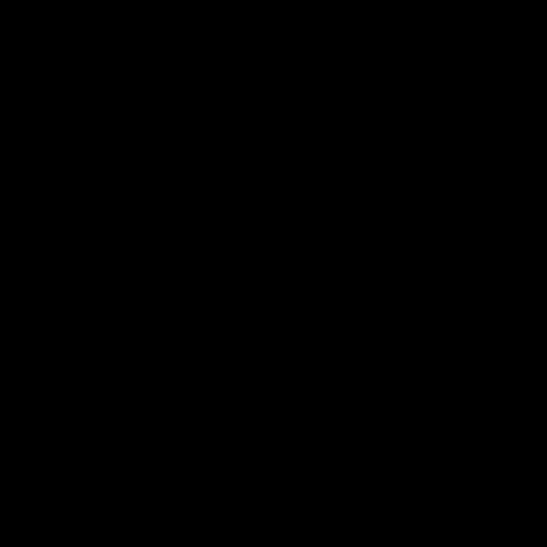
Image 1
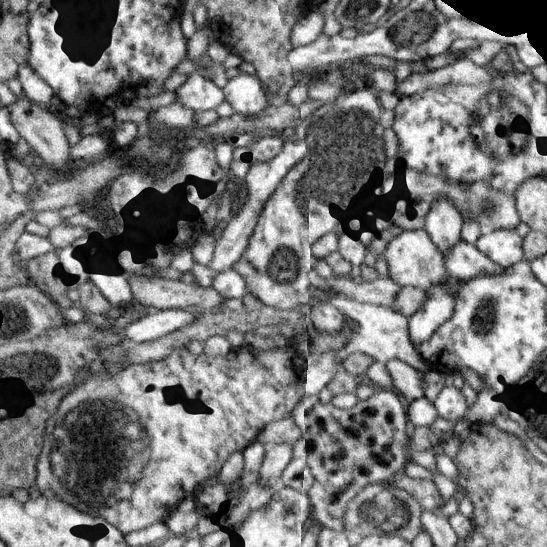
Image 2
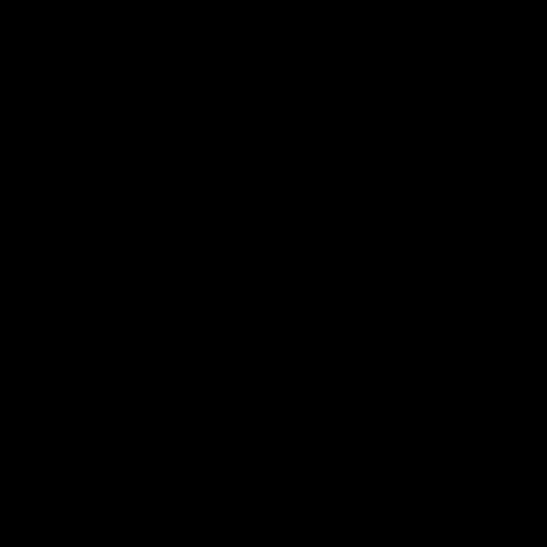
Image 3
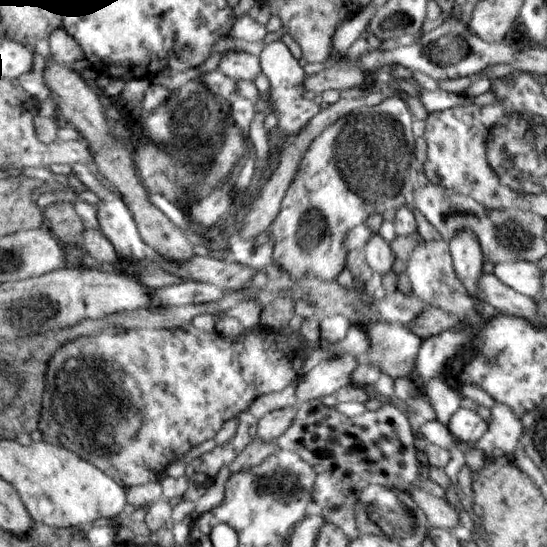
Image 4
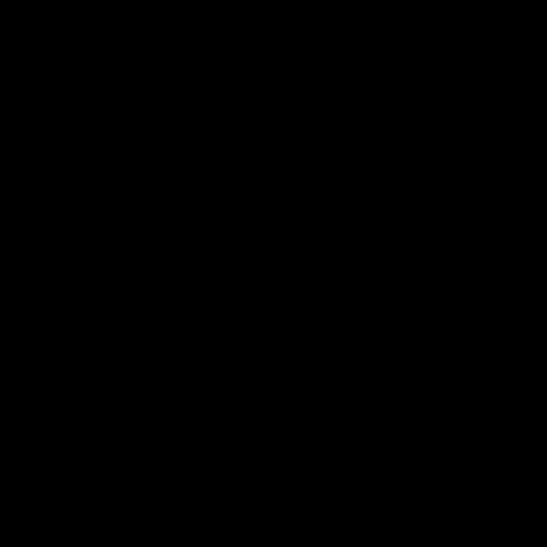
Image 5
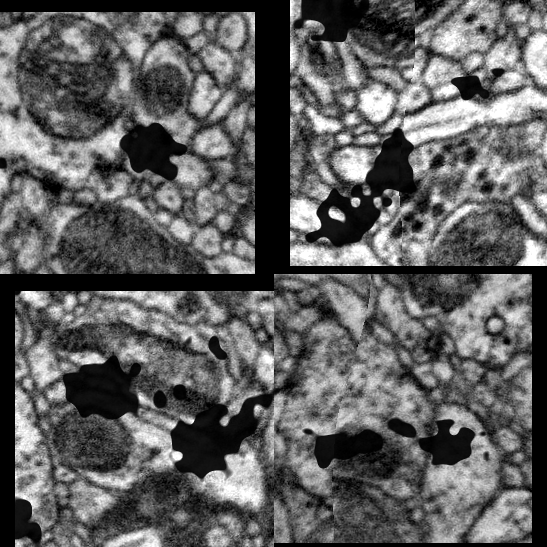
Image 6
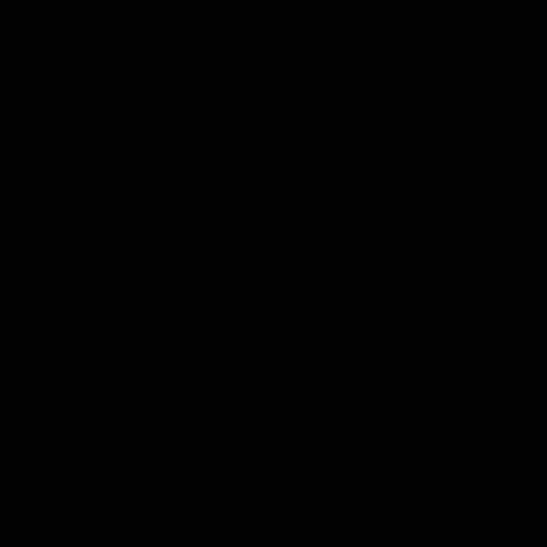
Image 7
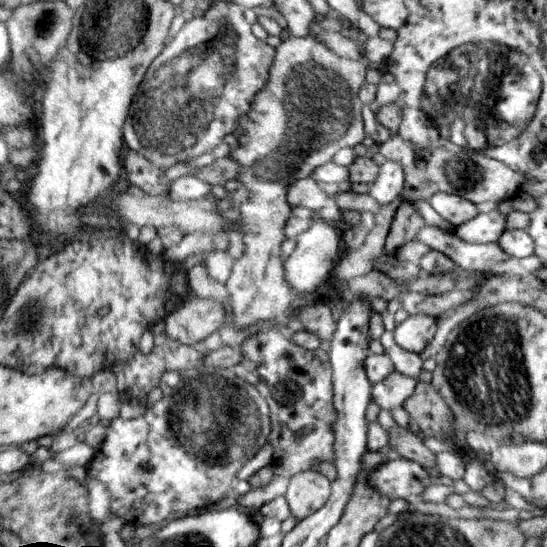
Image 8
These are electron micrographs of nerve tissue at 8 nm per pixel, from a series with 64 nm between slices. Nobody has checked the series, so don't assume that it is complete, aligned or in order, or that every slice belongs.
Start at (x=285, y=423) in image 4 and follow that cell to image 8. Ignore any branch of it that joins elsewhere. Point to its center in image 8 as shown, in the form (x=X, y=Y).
(x=314, y=113)

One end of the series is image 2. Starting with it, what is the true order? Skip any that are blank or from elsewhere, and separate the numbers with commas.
2, 4, 6, 8

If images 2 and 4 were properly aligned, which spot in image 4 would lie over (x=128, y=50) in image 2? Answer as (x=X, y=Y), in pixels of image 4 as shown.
(x=169, y=16)

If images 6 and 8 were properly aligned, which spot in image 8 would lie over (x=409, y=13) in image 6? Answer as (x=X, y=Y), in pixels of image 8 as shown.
(x=491, y=370)

